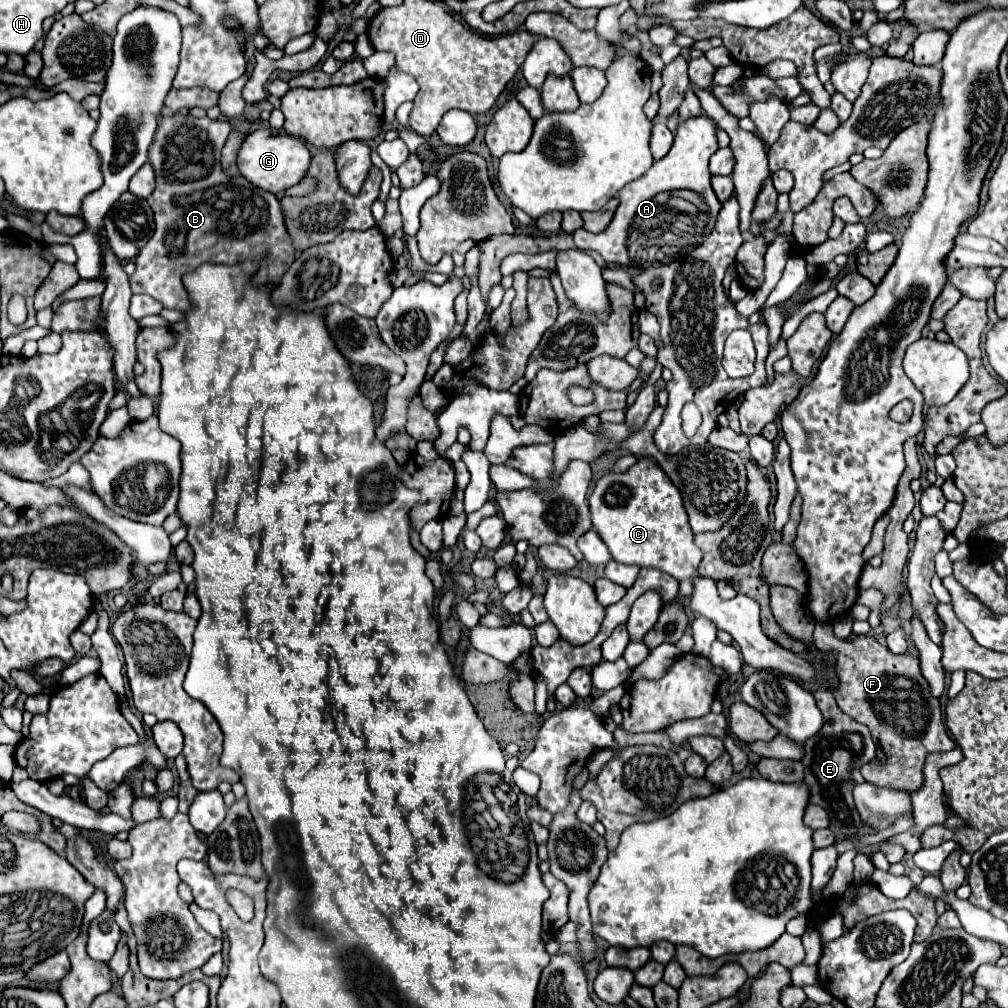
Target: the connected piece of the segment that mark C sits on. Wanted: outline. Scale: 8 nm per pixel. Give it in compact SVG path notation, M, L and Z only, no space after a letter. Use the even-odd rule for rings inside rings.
M640 458L628 472L616 474L608 472L598 482L590 496L590 512L592 512L592 528L600 534L604 544L608 546L612 558L622 564L636 564L640 568L658 568L668 572L676 580L690 578L700 564L702 552L694 544L694 534L688 526L688 514L682 504L682 496L678 488L670 482L666 472L652 460Z

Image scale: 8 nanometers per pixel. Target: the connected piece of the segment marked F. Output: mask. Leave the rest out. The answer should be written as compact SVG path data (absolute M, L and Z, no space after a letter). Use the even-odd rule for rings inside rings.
M815 623L813 639L820 652L832 651L837 655L836 672L840 686L834 692L834 698L840 710L874 732L872 736L880 750L878 762L868 762L862 766L864 780L908 788L908 792L920 790L924 784L924 758L930 752L954 750L956 742L952 742L946 732L940 700L930 694L928 682L920 672L918 656L886 652L886 648L872 636L840 640L828 623ZM910 672L916 672L916 678L910 678Z

